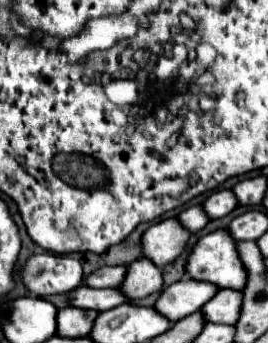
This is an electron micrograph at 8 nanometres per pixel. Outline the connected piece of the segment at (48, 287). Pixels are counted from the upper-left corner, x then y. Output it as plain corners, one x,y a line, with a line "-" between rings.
42,253
28,259
22,277
30,293
38,297
70,293
82,283
82,263
68,255

